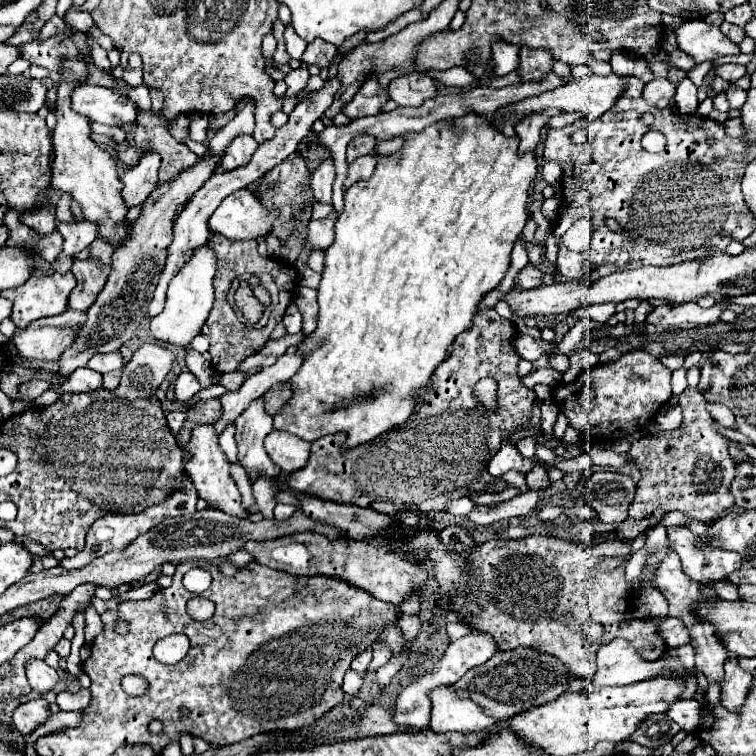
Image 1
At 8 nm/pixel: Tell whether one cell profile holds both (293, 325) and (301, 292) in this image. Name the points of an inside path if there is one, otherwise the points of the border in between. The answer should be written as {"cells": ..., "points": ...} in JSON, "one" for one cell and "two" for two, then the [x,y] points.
{"cells":"two","points":[[293,302],[298,306],[298,309],[300,310],[303,319],[301,332]]}

